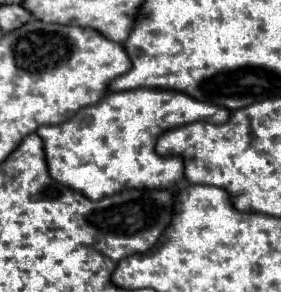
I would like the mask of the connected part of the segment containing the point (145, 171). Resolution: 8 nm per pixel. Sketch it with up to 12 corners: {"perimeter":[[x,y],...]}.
{"perimeter":[[178,90],[110,92],[40,126],[50,176],[90,200],[172,188],[164,130],[230,110]]}

